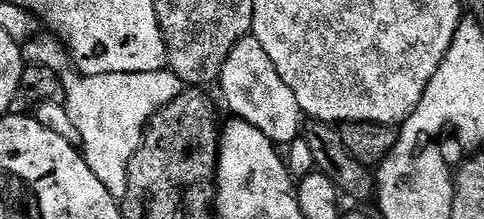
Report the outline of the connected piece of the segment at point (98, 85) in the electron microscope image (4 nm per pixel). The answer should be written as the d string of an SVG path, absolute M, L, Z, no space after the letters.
M60 68L63 84L62 100L67 107L73 127L77 127L78 144L87 165L101 179L105 191L116 199L125 195L127 172L133 155L143 141L143 132L151 122L151 116L161 107L173 103L184 91L184 84L170 69L144 73L114 73L113 75L89 75L84 77L74 68Z

